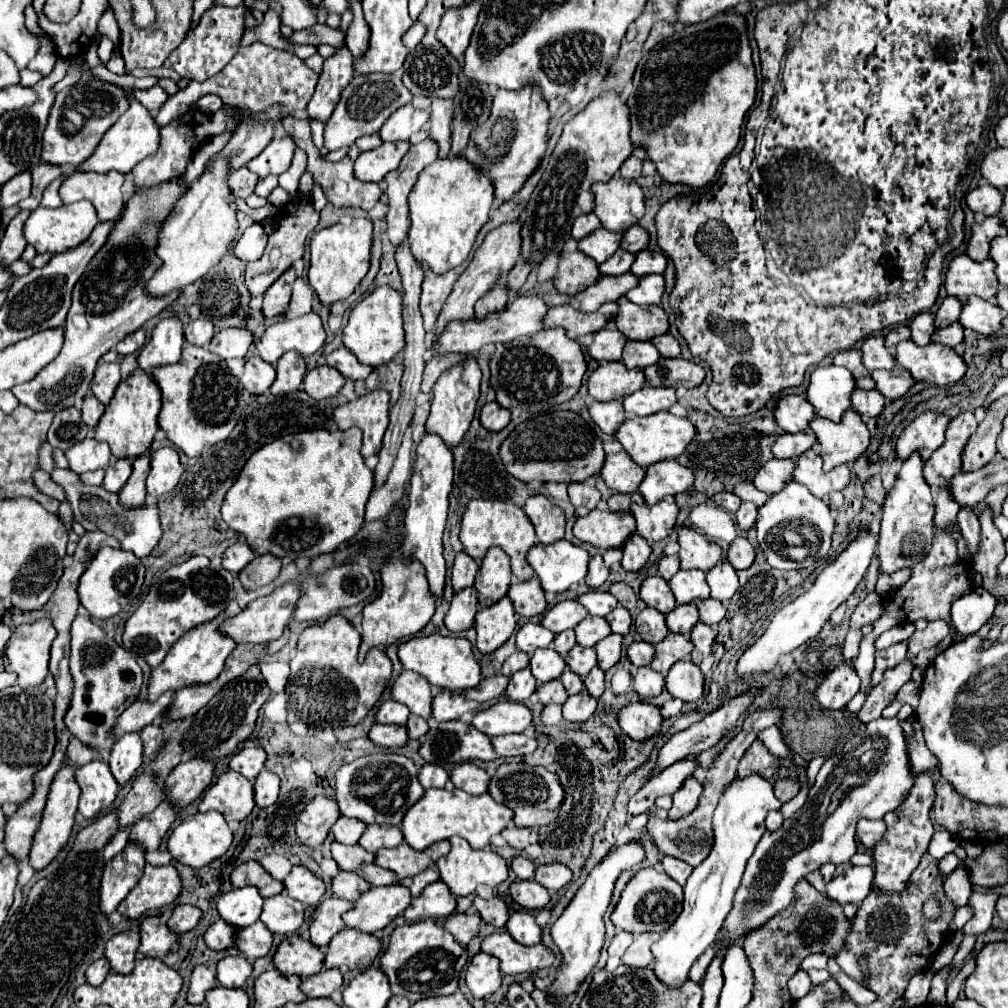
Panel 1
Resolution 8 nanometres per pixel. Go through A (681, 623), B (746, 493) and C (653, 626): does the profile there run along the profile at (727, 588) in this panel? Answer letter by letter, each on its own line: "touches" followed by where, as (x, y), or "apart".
A: apart
B: apart
C: apart

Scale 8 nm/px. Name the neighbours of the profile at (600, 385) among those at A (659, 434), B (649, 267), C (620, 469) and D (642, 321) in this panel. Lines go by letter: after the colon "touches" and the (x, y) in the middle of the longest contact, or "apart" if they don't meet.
A: apart
B: apart
C: apart
D: apart

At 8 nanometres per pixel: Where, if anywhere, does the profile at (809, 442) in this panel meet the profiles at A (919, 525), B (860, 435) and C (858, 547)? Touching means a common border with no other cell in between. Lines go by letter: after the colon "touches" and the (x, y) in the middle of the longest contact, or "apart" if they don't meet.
A: apart
B: touches (814, 435)
C: apart

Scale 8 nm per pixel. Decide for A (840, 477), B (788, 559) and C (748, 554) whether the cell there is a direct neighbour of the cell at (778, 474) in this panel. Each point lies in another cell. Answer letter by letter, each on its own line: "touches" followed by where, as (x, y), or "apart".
A: touches (793, 470)
B: touches (782, 489)
C: apart

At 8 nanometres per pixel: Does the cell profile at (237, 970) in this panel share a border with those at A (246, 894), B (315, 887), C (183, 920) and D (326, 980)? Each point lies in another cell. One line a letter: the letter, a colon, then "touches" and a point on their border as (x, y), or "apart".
A: apart
B: apart
C: apart
D: apart

